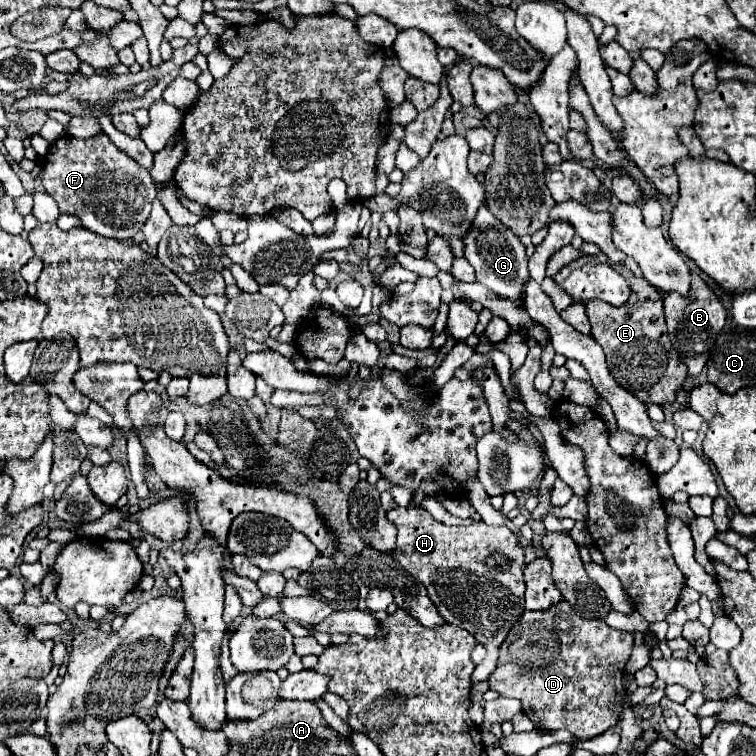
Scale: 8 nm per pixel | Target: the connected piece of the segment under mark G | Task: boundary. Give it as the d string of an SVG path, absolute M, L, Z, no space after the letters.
M482 205L482 209L478 209L478 217L474 217L474 225L468 229L462 241L464 241L464 259L474 267L476 281L502 297L514 299L520 305L522 285L530 277L526 267L528 261L524 257L524 245L520 243L520 239L502 221L498 221L486 205Z

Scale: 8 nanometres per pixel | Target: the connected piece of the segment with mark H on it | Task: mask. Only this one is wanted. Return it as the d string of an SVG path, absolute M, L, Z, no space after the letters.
M398 506L386 515L397 529L394 558L426 585L428 597L446 623L466 629L486 647L486 657L474 669L472 679L488 679L498 661L498 649L506 633L524 613L526 561L518 537L506 525L490 527L486 523L474 523L468 527L448 527L422 507Z

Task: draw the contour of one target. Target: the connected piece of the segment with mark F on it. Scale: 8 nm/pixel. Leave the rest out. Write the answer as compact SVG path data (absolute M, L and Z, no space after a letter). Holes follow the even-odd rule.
M104 133L90 139L74 139L64 135L54 141L44 157L42 185L58 203L60 213L78 215L82 227L94 231L96 235L114 239L130 239L138 233L150 215L152 201L156 199L156 185L150 173L132 157L122 153L122 149L118 149ZM104 171L124 173L126 183L114 183L114 177L110 183L98 183L98 175Z

